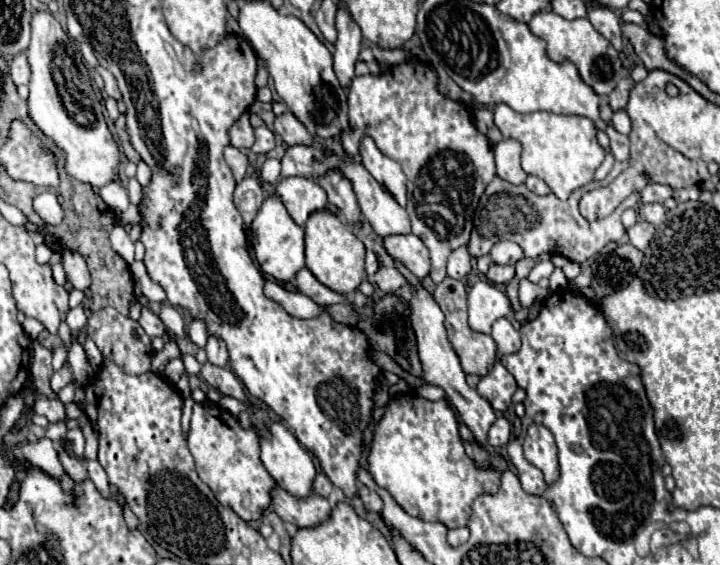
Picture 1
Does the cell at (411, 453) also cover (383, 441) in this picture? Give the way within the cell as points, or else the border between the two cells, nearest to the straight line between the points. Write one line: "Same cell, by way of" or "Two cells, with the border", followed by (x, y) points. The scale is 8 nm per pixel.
Same cell, by way of (401, 441)

